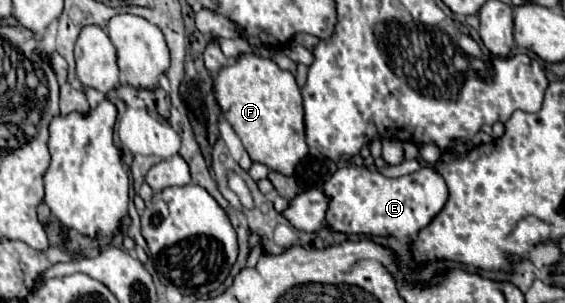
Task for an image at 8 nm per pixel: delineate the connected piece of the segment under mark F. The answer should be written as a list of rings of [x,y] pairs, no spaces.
[[[243,54],[215,76],[213,92],[225,120],[235,130],[253,162],[289,176],[309,154],[303,124],[303,98],[289,70],[281,70],[269,58]]]

